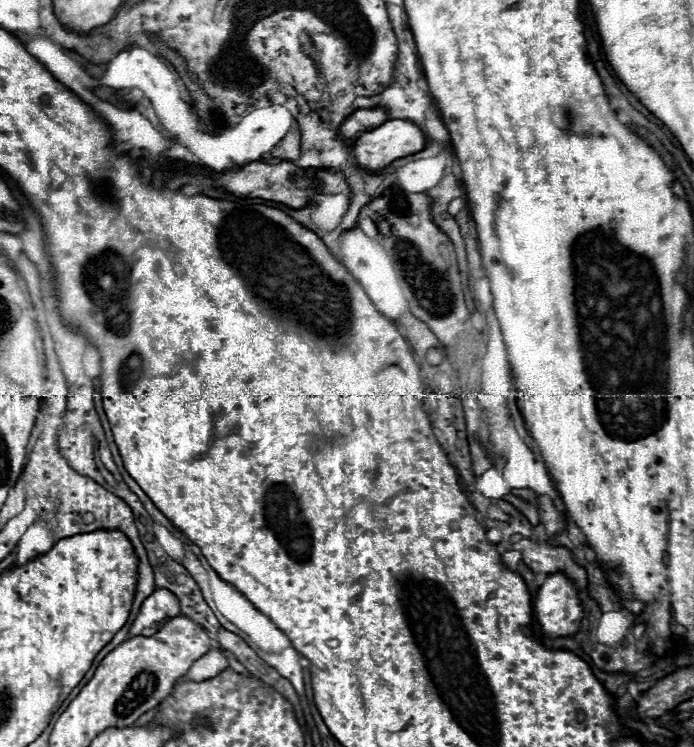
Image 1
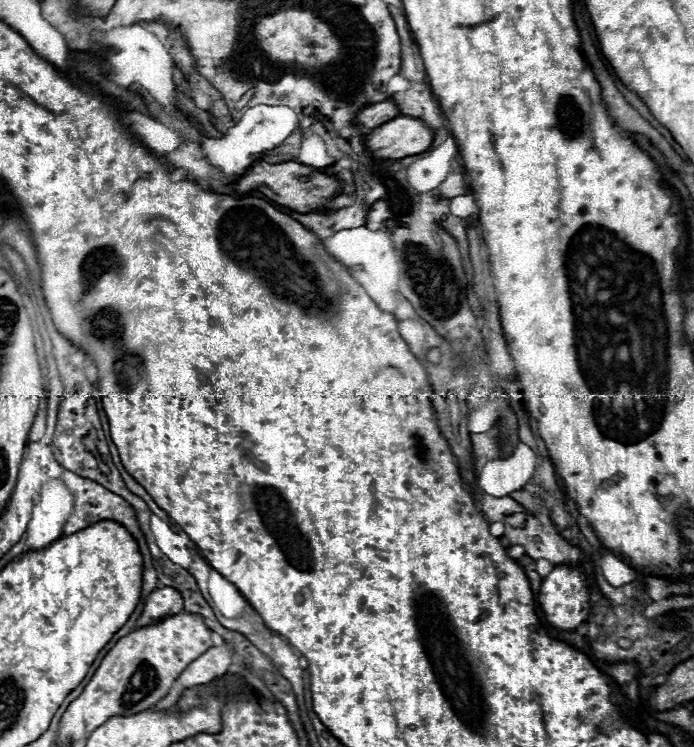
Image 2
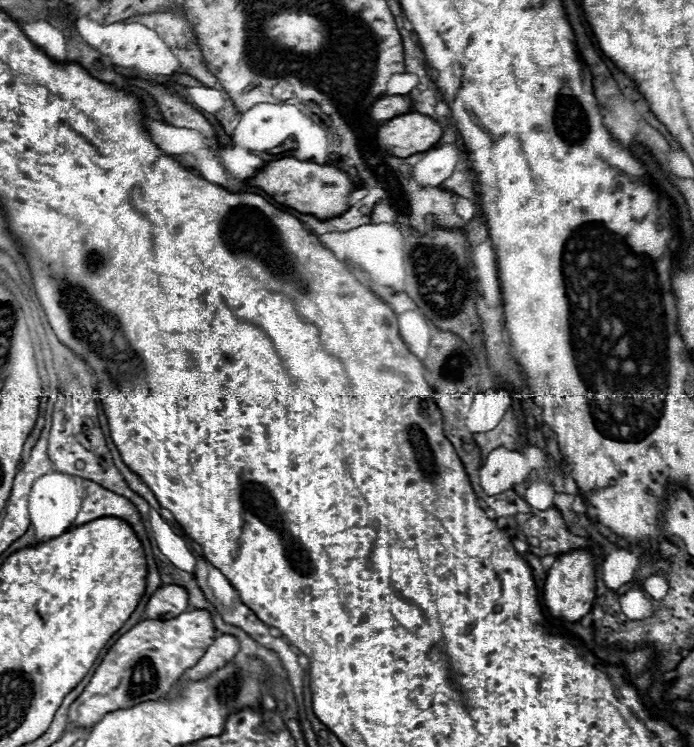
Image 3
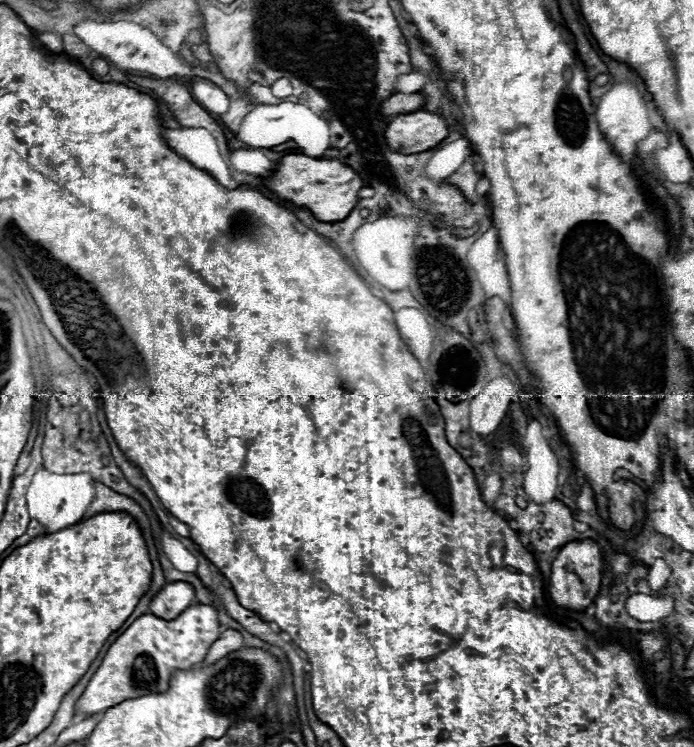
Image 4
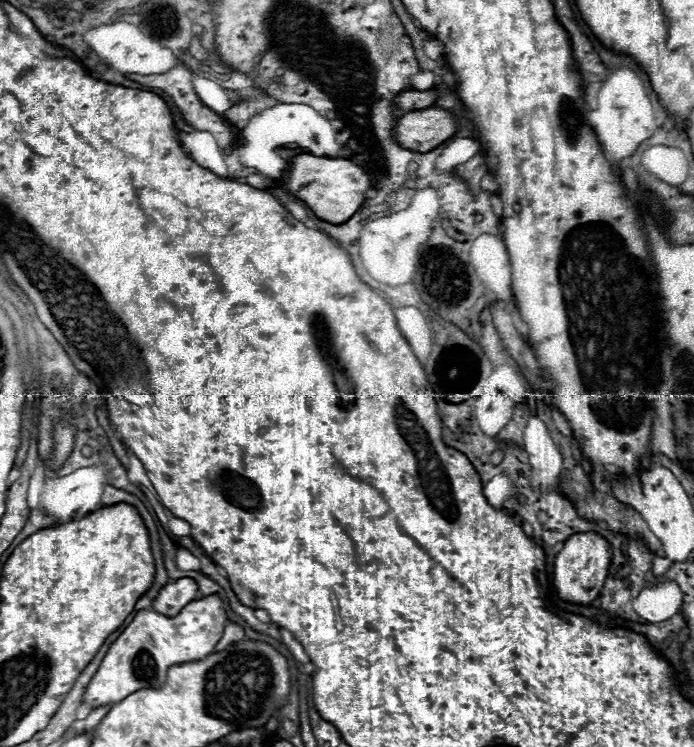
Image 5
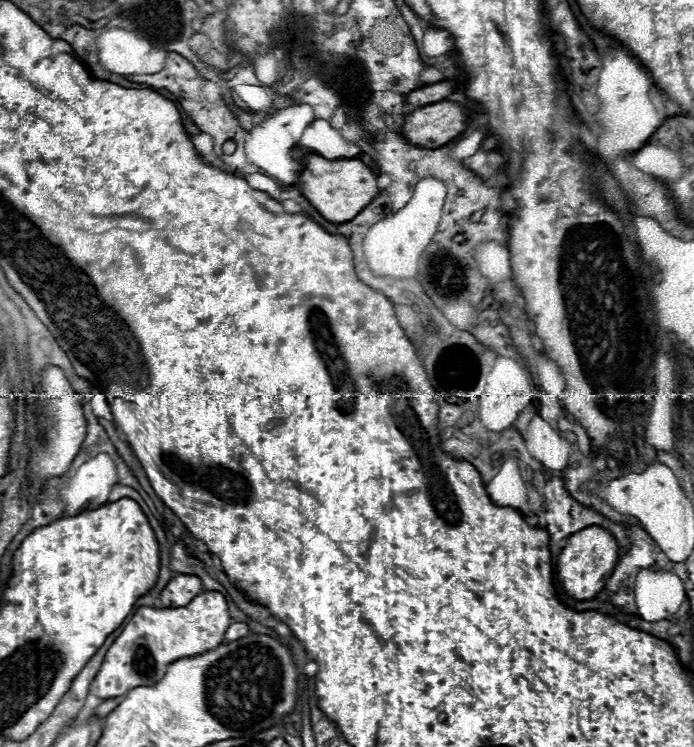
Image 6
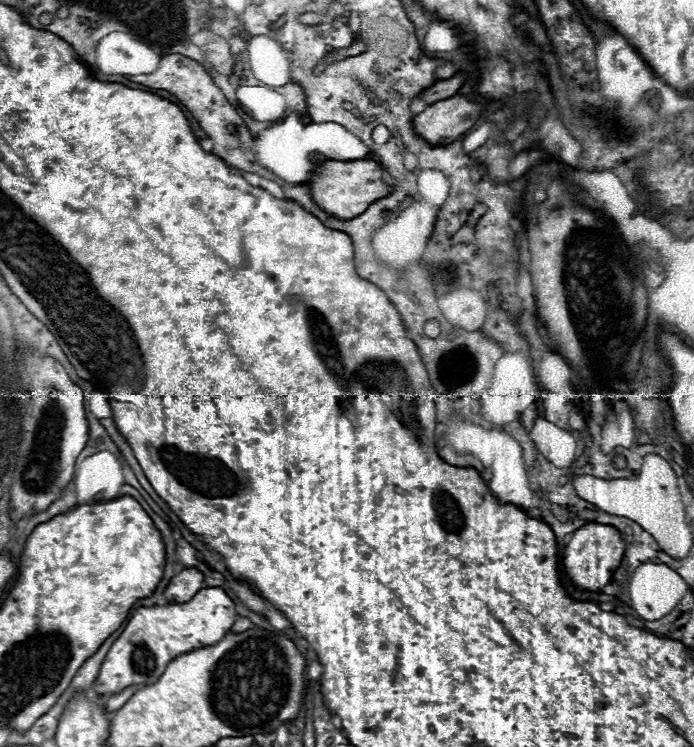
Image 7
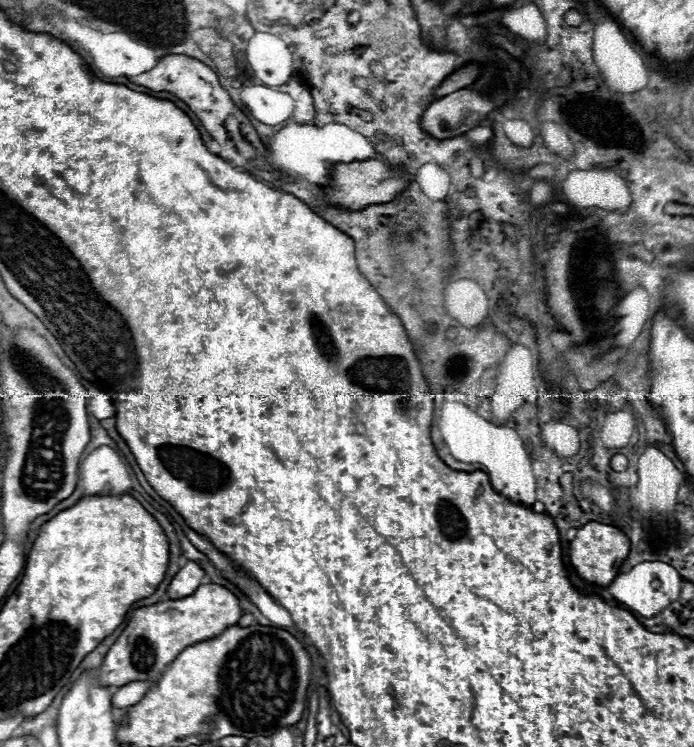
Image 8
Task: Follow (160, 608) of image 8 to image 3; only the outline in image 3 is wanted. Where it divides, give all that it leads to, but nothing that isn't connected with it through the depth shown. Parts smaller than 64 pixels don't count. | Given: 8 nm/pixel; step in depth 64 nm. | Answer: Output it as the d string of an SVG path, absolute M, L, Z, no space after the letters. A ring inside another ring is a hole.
M208 610L182 612L172 620L142 620L126 634L122 634L116 644L102 658L90 684L72 702L68 712L70 726L92 726L104 714L116 708L128 708L144 700L156 700L170 692L176 680L192 668L214 642L216 628L212 614Z

